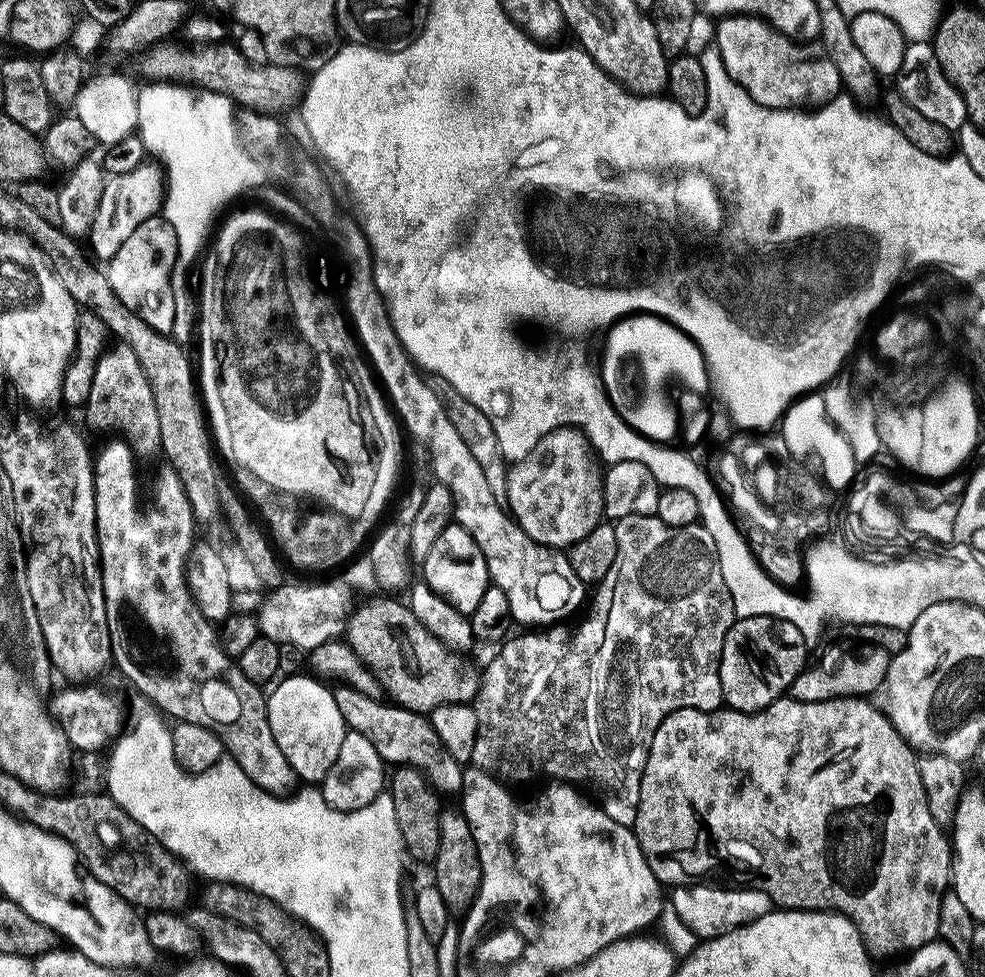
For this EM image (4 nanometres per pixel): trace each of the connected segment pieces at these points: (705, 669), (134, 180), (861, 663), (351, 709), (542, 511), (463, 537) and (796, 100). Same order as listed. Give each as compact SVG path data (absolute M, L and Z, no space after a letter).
M640 515L623 516L621 520L615 521L618 554L614 569L614 580L616 576L618 587L644 588L644 593L640 596L640 605L637 608L610 609L608 616L612 620L605 622L604 633L601 636L596 628L580 628L573 636L568 636L565 640L560 636L551 640L548 636L514 637L515 635L505 639L499 645L498 651L500 653L489 662L488 669L483 669L480 688L476 691L474 707L478 714L478 738L472 755L472 760L477 767L492 773L497 778L503 778L505 781L516 780L519 776L528 776L531 774L532 768L536 772L545 772L546 775L552 776L548 778L555 778L560 782L585 780L594 791L604 795L604 800L602 799L604 812L610 814L610 818L614 818L614 822L629 826L635 825L636 822L636 807L638 806L642 770L646 766L648 747L652 745L652 739L661 722L671 712L677 712L679 708L697 708L703 712L714 712L721 707L724 699L724 691L720 681L722 646L726 634L738 619L734 610L734 598L726 586L726 578L722 578L722 566L714 538L710 538L710 530L706 530L703 523L700 522L688 525L668 525L659 515Z
M140 164L121 176L116 176L107 181L102 194L102 202L98 206L98 214L92 224L90 241L96 250L96 256L101 262L107 262L118 254L118 246L142 226L149 218L161 211L166 199L166 176L161 165Z
M861 643L856 648L848 648L843 652L840 648L832 648L816 665L805 667L804 671L794 678L790 689L791 699L801 702L822 702L837 700L843 696L857 698L871 697L882 686L882 678L886 678L886 670L890 666L892 656L882 646Z
M340 686L335 693L345 725L351 731L370 738L374 750L378 750L385 762L392 766L417 768L437 793L459 793L463 789L464 768L444 749L427 715L411 712L383 699L375 700L353 688Z
M561 426L547 432L521 460L508 469L510 506L507 511L520 529L540 544L557 550L567 549L574 542L586 538L604 516L604 481L601 461L587 435L575 426Z
M451 522L436 536L434 546L422 557L424 564L423 583L432 587L450 606L460 612L470 614L482 602L482 594L490 587L490 577L486 558L482 550L478 550L478 542L470 538L470 534L461 524Z
M729 14L719 21L716 28L716 48L720 51L719 63L736 79L737 84L762 106L769 110L816 110L841 95L840 75L830 62L823 47L816 42L801 42L784 36L767 20L747 14Z

